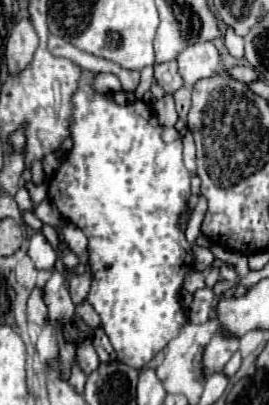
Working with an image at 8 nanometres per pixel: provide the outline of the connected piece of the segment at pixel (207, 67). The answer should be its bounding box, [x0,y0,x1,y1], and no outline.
[178,42,220,88]

